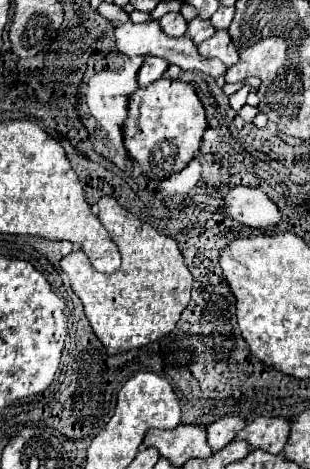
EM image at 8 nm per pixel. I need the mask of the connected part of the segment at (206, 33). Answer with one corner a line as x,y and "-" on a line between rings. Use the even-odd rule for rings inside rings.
200,17
192,19
188,23
188,29
186,29
186,37
190,37
196,45
202,43
202,41
206,41
206,39
210,39
214,33
216,33
216,29
212,27
212,23
210,21
204,21

